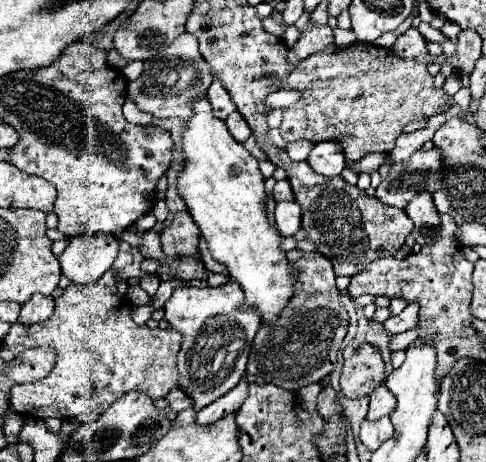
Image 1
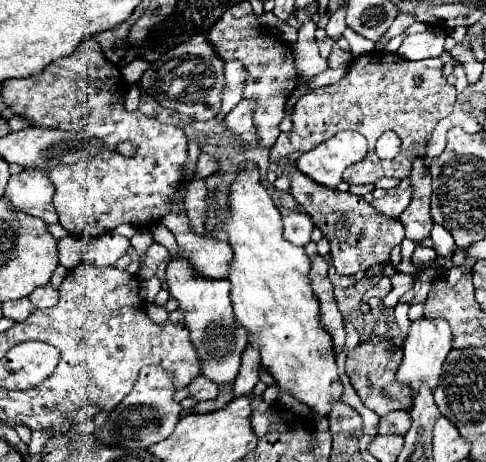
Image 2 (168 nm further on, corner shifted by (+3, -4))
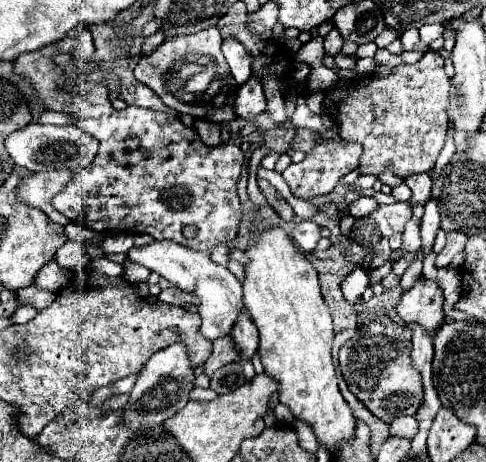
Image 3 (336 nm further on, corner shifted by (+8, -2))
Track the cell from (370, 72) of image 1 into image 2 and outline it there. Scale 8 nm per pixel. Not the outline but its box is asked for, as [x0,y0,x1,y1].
[289,51,455,185]

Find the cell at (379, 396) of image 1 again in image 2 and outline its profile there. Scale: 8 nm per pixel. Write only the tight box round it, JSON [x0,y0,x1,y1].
[379,411,411,435]

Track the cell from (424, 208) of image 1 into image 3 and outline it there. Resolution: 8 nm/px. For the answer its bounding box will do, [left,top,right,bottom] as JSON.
[406,173,432,205]

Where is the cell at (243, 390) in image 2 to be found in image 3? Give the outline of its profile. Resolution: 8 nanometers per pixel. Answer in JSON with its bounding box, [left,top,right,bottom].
[230,309,258,359]

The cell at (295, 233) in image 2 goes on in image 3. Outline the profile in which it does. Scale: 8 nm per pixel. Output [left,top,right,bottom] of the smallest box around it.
[294,221,320,251]

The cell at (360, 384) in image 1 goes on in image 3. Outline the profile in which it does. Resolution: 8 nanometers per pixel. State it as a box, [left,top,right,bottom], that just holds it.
[340,317,424,423]

